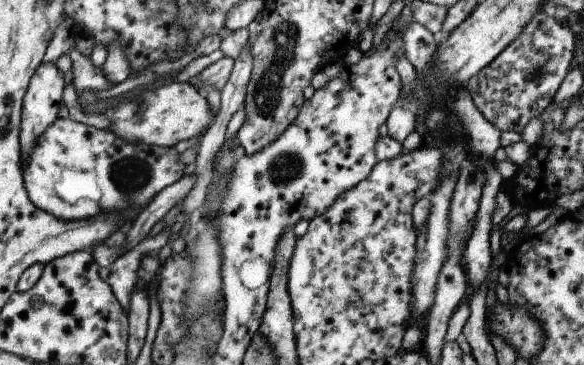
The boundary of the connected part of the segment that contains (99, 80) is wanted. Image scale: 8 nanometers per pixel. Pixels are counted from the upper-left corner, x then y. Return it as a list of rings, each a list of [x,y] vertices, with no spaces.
[[[75,45],[70,46],[68,56],[71,60],[71,84],[77,97],[89,90],[107,90],[114,85],[103,79],[100,68],[91,64],[91,60],[87,56],[79,54]]]

